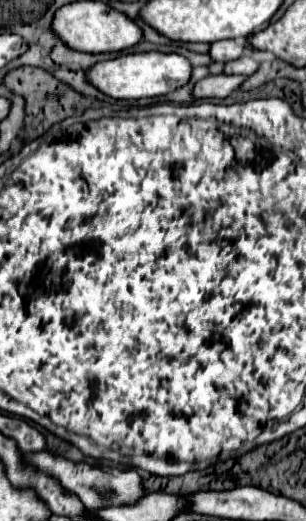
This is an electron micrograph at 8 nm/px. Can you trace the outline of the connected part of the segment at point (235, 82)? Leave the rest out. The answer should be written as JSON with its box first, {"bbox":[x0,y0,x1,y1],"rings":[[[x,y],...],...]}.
{"bbox":[194,74,246,98],"rings":[[[218,74],[218,76],[206,76],[200,80],[194,88],[196,98],[228,98],[234,90],[242,86],[246,76],[230,76],[230,74]]]}

